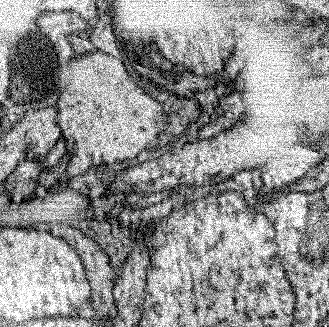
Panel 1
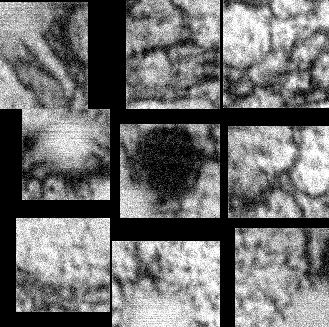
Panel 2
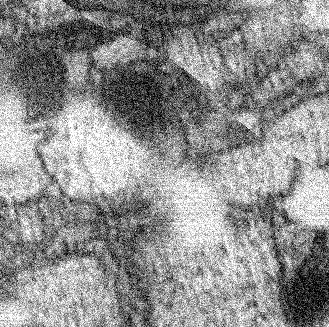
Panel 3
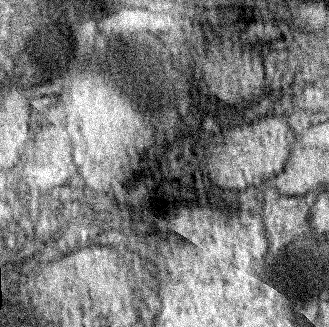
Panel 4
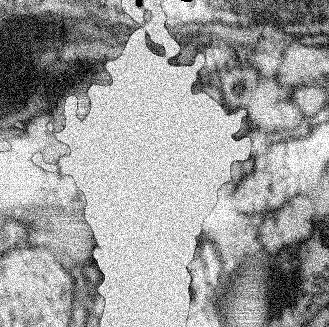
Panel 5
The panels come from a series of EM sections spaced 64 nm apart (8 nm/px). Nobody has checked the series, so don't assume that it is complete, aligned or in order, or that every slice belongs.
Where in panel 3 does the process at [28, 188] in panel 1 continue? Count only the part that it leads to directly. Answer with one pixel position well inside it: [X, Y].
[30, 228]

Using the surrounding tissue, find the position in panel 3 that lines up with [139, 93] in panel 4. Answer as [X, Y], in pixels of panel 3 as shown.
[141, 127]

